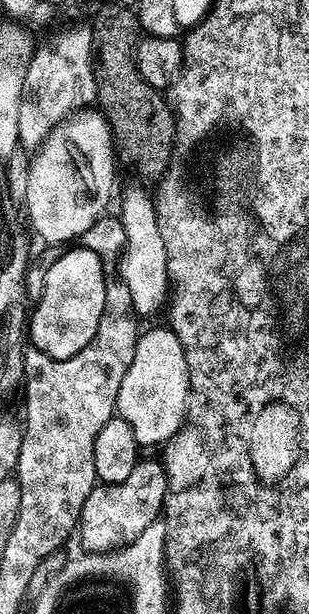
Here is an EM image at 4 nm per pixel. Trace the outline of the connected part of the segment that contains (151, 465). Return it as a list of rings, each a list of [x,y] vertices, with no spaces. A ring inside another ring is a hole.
[[[140,459],[129,474],[129,479],[125,479],[125,483],[117,483],[116,485],[96,484],[95,489],[89,495],[89,499],[85,499],[85,507],[79,516],[77,537],[83,540],[82,548],[92,553],[110,553],[122,550],[140,540],[144,536],[142,533],[158,517],[160,520],[161,514],[164,512],[167,499],[167,475],[168,472],[162,460],[147,461],[147,459]]]

